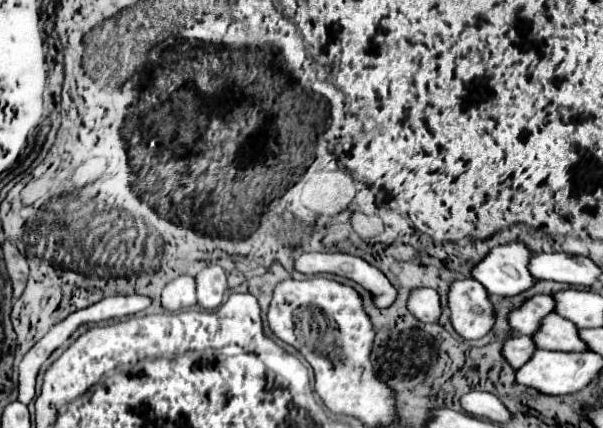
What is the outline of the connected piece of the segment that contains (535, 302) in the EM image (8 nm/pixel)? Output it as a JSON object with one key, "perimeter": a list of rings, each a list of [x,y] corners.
{"perimeter":[[[534,296],[530,300],[526,300],[518,310],[514,310],[508,320],[510,326],[518,332],[518,334],[536,334],[542,326],[542,320],[552,314],[556,308],[556,302],[552,296]]]}

